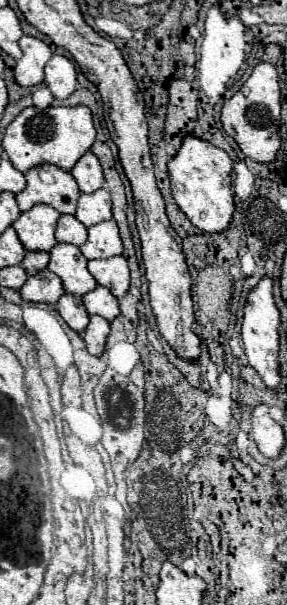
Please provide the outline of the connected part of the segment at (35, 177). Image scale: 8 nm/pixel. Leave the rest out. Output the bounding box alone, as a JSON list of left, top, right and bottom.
[16,163,82,213]

